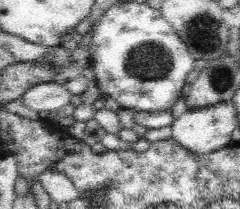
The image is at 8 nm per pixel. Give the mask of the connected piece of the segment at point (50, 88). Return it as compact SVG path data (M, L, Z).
M48 81L29 88L20 99L31 111L43 115L68 110L71 97L72 93L67 88L54 81Z

